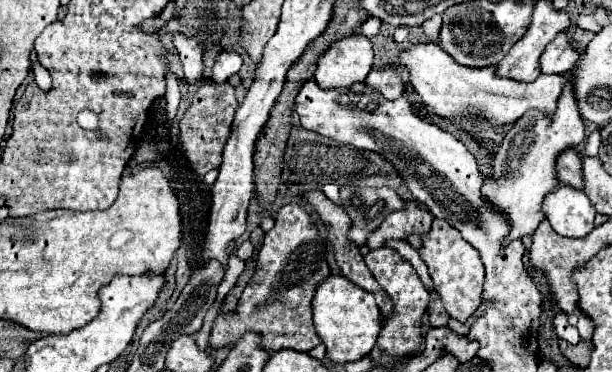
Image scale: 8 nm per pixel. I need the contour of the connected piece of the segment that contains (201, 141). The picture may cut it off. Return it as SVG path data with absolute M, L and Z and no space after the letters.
M204 84L200 86L198 94L194 94L192 104L182 116L178 128L180 128L182 158L196 176L204 176L206 172L222 164L222 150L226 146L226 138L230 136L230 126L236 110L238 100L234 94L234 86L230 84Z

